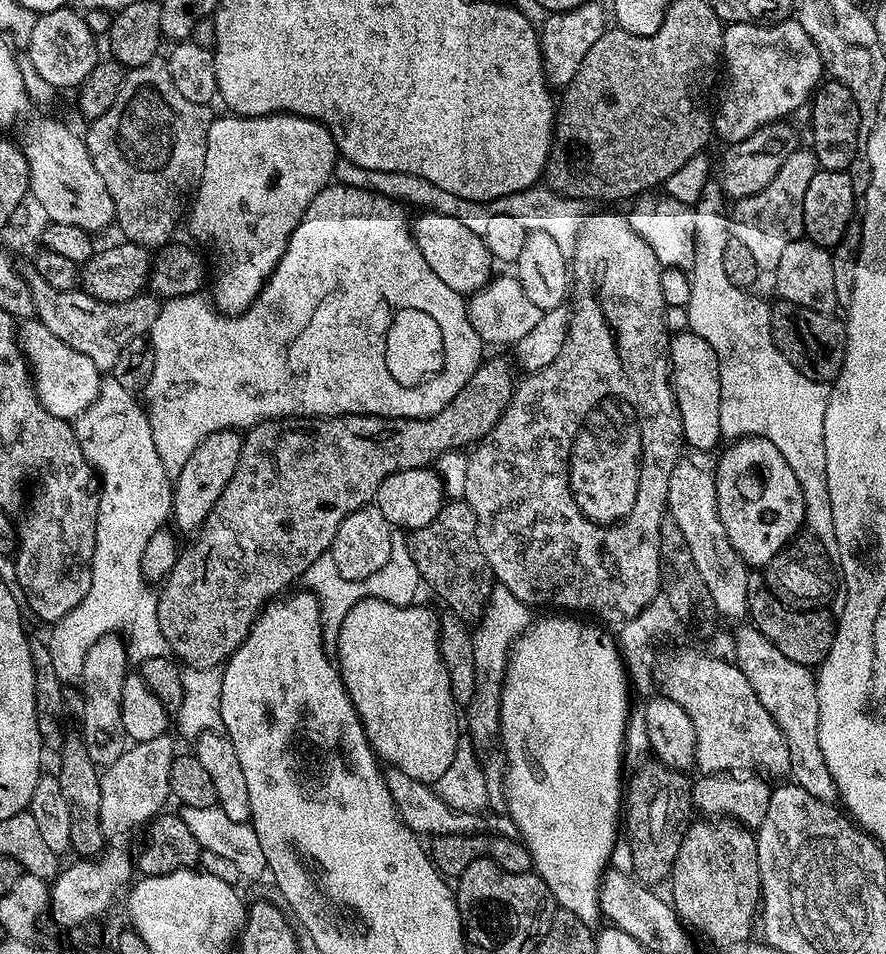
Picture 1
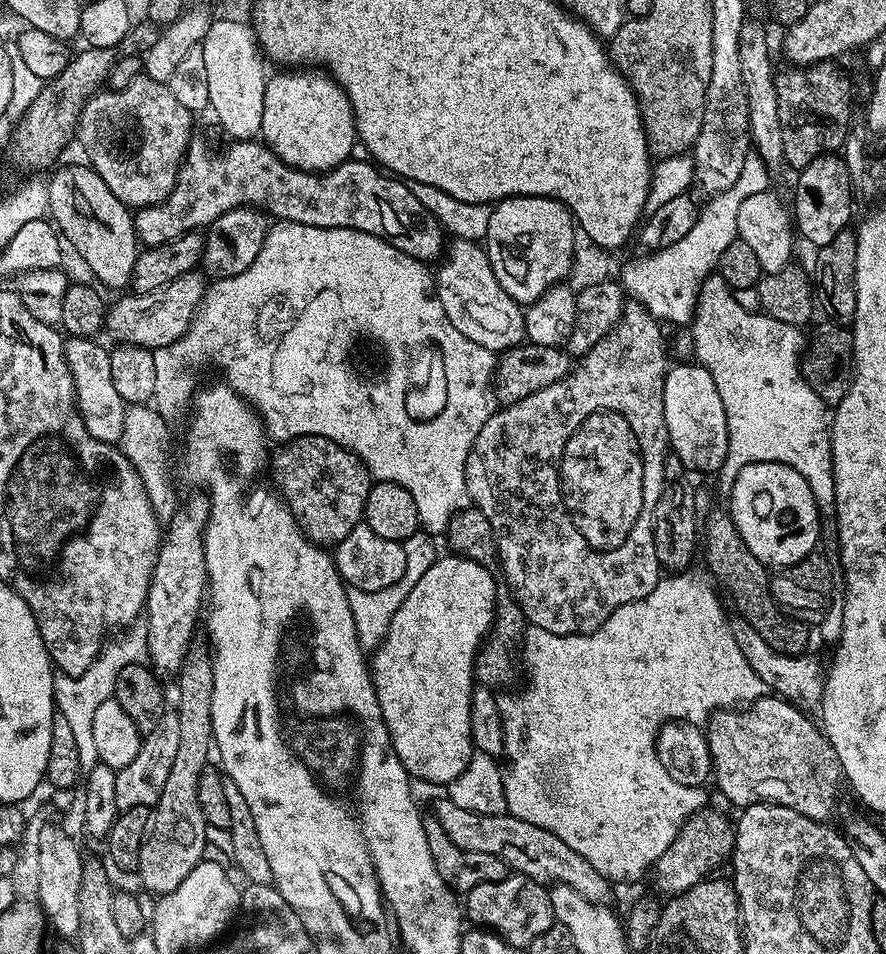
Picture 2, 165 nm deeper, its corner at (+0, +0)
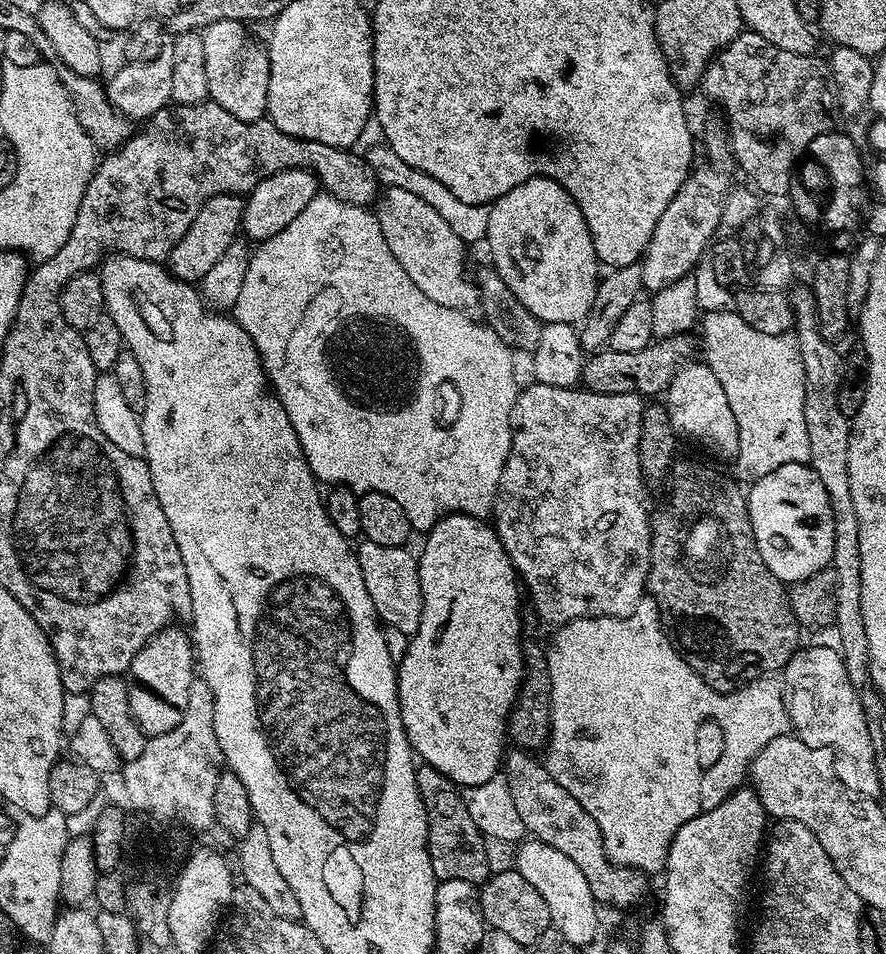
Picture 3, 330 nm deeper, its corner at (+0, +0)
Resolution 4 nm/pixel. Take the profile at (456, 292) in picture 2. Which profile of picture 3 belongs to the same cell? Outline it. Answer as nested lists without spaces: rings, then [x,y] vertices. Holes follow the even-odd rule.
[[[385,187],[374,211],[390,254],[398,258],[398,266],[406,270],[410,282],[414,282],[430,302],[461,310],[477,307],[478,293],[473,277],[464,269],[466,244],[437,210],[407,190]]]

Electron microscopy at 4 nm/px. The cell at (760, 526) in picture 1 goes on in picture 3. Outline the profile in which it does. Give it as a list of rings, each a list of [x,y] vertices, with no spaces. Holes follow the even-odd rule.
[[[783,464],[778,470],[770,470],[766,478],[758,478],[747,489],[748,513],[754,526],[754,538],[758,542],[758,554],[762,554],[762,562],[770,566],[770,574],[785,584],[797,584],[802,578],[810,578],[810,574],[818,574],[818,570],[829,567],[834,554],[834,514],[830,510],[830,498],[822,481],[808,464]]]

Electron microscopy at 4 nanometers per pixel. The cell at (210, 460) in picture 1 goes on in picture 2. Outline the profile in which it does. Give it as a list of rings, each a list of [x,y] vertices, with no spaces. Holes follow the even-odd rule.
[[[196,494],[193,500],[188,500],[179,505],[172,513],[166,524],[160,543],[160,550],[156,555],[156,566],[150,590],[148,591],[148,602],[146,605],[146,620],[148,616],[148,656],[151,667],[157,673],[164,672],[179,673],[188,657],[189,648],[193,647],[192,635],[196,632],[196,619],[201,619],[202,609],[206,604],[206,593],[208,591],[208,571],[206,570],[206,550],[204,549],[204,531],[208,525],[208,515],[212,505],[208,503],[207,495]]]

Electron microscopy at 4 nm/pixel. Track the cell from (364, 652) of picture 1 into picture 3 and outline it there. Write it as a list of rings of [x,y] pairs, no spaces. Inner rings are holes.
[[[453,512],[451,516],[441,516],[423,537],[424,549],[418,552],[424,595],[422,618],[396,669],[400,717],[413,753],[465,789],[482,786],[482,782],[490,782],[501,771],[508,715],[524,678],[520,636],[522,584],[495,527],[484,523],[488,522]]]

